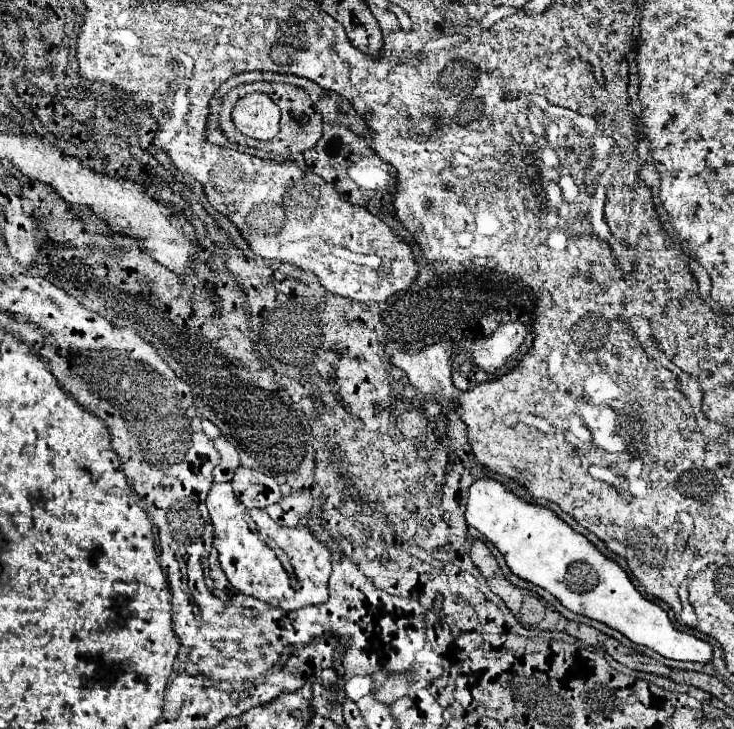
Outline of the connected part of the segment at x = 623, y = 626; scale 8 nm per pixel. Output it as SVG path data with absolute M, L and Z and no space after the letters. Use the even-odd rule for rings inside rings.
M477 479L469 487L465 517L471 527L483 533L503 553L509 569L517 577L547 589L569 611L597 619L633 643L645 645L663 657L677 661L711 661L711 645L707 641L675 631L667 613L635 589L617 561L605 557L587 537L573 531L549 507L527 503L495 479Z

